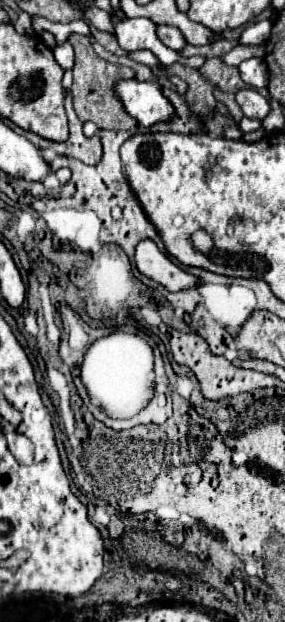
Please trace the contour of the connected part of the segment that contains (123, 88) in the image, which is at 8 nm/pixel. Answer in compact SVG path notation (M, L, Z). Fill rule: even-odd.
M119 81L115 91L119 99L123 99L125 111L143 127L151 127L159 121L167 123L175 117L175 107L163 95L159 81Z

